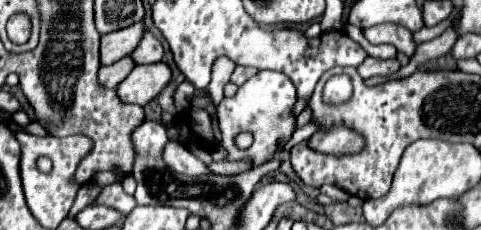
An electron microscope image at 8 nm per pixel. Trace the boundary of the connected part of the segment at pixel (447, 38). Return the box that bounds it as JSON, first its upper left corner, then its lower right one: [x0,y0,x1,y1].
[366,26,456,84]

